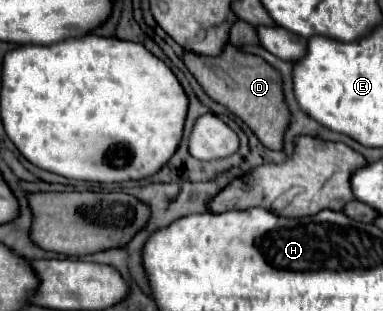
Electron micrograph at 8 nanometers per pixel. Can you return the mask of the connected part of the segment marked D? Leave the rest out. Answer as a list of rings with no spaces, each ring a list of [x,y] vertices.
[[[226,43],[222,53],[216,57],[198,55],[194,51],[186,51],[182,57],[188,71],[196,77],[200,87],[212,97],[216,103],[230,109],[236,117],[240,117],[260,139],[260,143],[268,149],[282,147],[282,135],[288,127],[288,107],[284,105],[282,95],[282,79],[274,67],[270,67],[262,57],[242,53],[232,43]]]

